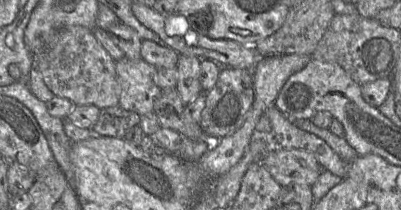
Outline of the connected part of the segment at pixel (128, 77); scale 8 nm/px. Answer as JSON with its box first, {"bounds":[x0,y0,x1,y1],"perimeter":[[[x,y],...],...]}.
{"bounds":[115,57,162,116],"perimeter":[[[126,57],[115,62],[120,86],[119,105],[140,116],[153,112],[154,102],[162,90],[155,83],[156,67],[143,59]]]}

